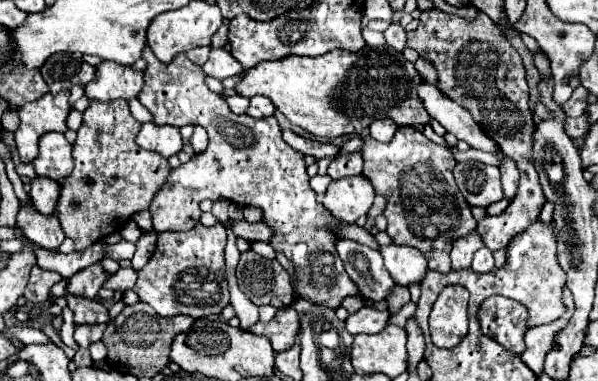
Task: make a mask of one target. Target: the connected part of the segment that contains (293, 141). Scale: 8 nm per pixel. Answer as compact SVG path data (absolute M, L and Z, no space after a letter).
M289 129L283 131L283 139L297 151L305 153L305 155L313 155L317 159L321 157L335 157L339 147L333 145L333 143L321 143L321 141L315 141L315 139L307 139L307 137L301 137Z

